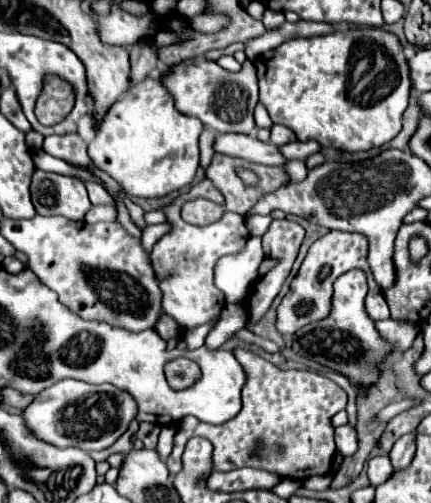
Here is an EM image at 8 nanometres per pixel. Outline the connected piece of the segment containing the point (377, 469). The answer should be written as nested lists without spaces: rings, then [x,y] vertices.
[[[389,456],[371,458],[369,464],[367,464],[367,476],[370,485],[377,487],[386,482],[391,476],[391,470],[393,470],[393,466],[391,466]]]

